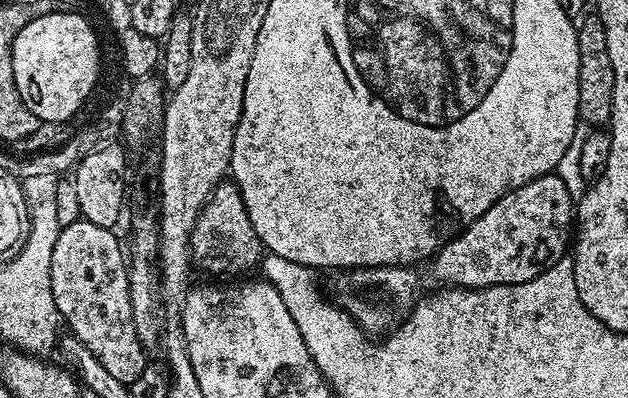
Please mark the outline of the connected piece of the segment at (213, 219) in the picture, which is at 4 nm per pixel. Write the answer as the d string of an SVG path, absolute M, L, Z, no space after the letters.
M222 181L213 190L213 195L197 218L189 244L194 264L213 275L241 275L260 264L263 258L261 238L257 236L255 225L251 225L251 217L247 217L247 205L243 203L236 183Z

